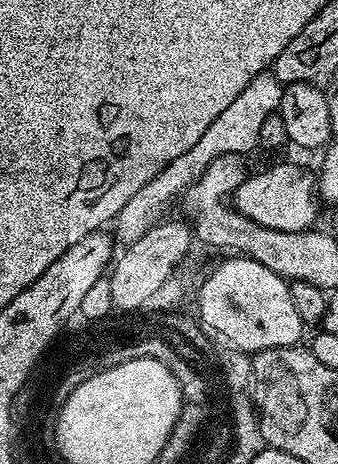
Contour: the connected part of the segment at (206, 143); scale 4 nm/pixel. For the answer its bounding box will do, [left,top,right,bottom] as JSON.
[113,70,284,244]

